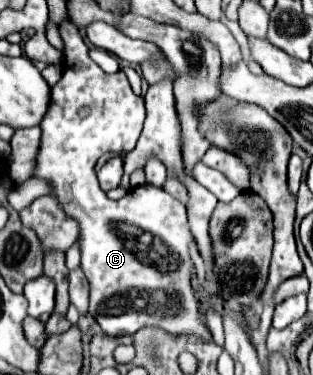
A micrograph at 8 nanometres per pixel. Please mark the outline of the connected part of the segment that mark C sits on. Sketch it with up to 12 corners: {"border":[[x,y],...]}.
{"border":[[58,26],[66,72],[36,176],[80,224],[90,314],[110,336],[212,334],[186,208],[148,183],[111,200],[144,98]]}

